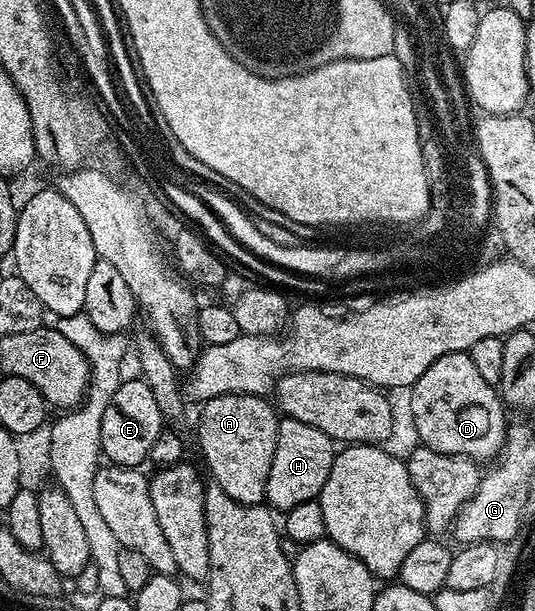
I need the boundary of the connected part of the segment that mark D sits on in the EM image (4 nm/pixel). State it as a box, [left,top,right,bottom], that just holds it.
[409,351,507,462]

